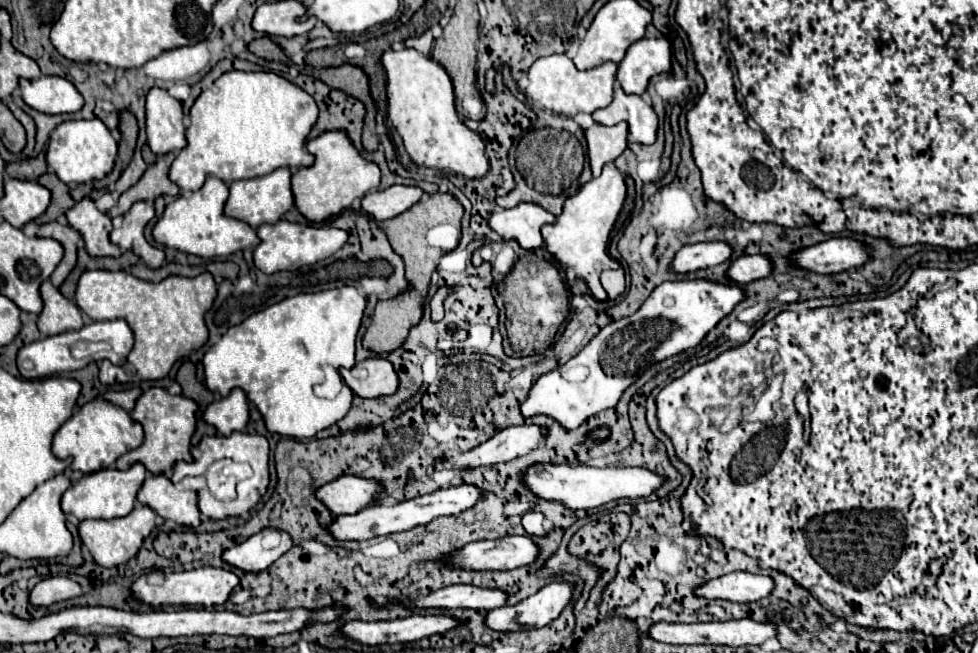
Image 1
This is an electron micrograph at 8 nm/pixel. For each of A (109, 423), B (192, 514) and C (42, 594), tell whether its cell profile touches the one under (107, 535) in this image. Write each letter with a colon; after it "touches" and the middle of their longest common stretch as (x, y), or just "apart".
A: apart
B: touches (148, 507)
C: apart

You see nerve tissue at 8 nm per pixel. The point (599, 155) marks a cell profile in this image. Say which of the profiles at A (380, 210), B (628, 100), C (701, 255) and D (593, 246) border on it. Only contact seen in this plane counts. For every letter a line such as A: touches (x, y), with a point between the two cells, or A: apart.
A: apart
B: touches (611, 125)
C: apart
D: touches (602, 168)

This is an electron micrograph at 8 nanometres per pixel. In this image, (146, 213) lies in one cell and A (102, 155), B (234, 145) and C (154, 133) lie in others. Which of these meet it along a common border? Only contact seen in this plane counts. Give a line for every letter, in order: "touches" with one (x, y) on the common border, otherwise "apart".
A: apart
B: apart
C: apart

